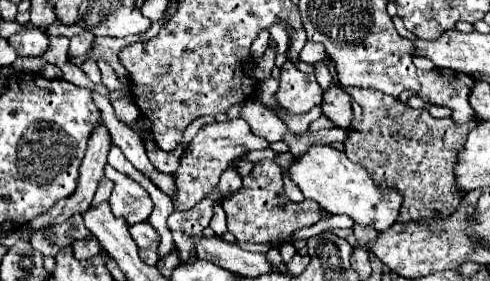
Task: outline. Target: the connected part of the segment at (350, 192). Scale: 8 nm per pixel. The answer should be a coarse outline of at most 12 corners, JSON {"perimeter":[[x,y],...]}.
{"perimeter":[[312,144],[286,172],[304,198],[378,232],[400,194],[380,194],[362,166]]}

